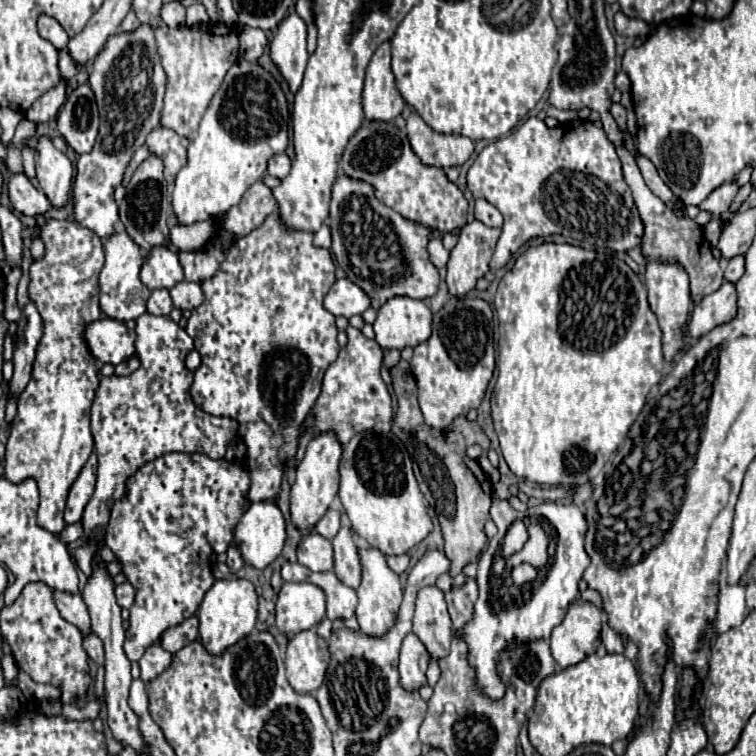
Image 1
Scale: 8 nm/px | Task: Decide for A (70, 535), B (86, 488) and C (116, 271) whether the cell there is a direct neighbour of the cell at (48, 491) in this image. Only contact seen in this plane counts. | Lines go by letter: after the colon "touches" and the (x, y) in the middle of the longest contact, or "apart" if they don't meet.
A: touches (61, 530)
B: touches (71, 486)
C: touches (98, 277)

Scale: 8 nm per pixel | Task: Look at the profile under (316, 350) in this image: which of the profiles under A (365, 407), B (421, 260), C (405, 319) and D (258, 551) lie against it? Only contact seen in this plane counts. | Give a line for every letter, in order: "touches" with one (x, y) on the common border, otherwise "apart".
A: touches (320, 392)
B: touches (334, 259)
C: apart
D: touches (258, 501)

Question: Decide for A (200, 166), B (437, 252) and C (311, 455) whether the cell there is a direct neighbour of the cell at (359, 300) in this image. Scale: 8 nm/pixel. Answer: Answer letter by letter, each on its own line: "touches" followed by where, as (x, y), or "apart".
A: apart
B: apart
C: apart

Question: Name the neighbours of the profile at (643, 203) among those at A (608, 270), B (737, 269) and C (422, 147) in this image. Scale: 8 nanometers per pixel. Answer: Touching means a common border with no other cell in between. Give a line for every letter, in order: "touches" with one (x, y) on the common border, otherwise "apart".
A: apart
B: touches (723, 271)
C: apart

